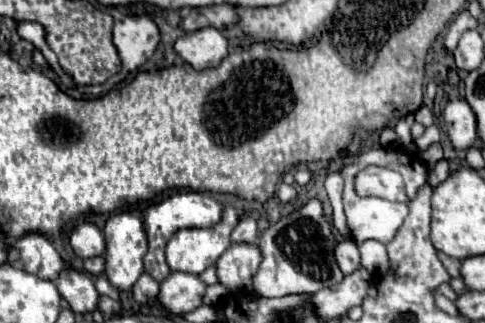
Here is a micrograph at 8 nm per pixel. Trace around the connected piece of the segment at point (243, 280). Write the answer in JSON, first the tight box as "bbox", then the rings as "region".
{"bbox":[215,244,261,292],"region":[[[231,244],[231,248],[215,262],[217,280],[227,288],[227,292],[251,292],[251,278],[257,272],[259,262],[261,254],[257,246]]]}

